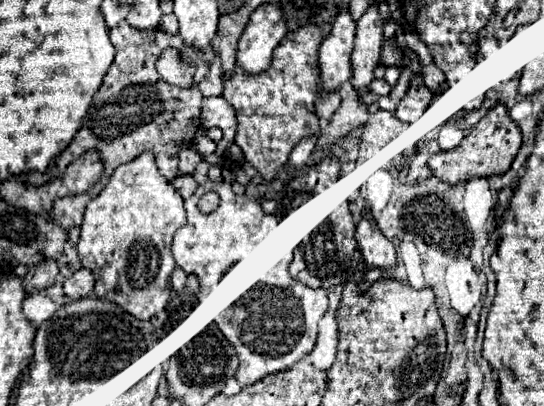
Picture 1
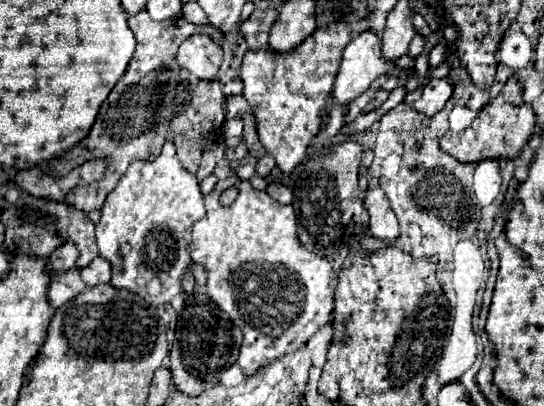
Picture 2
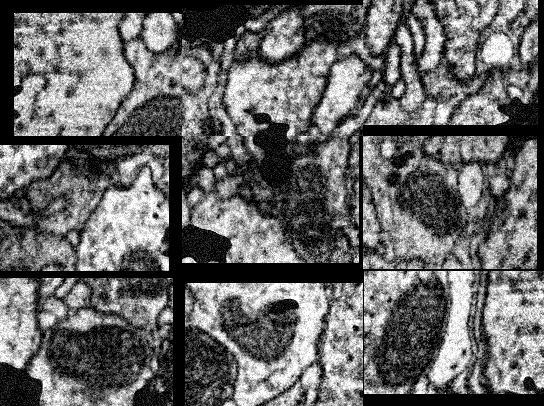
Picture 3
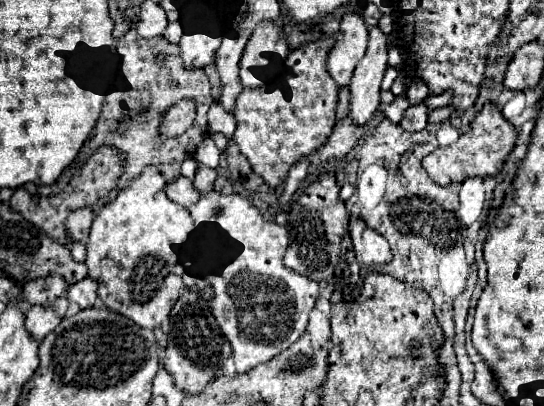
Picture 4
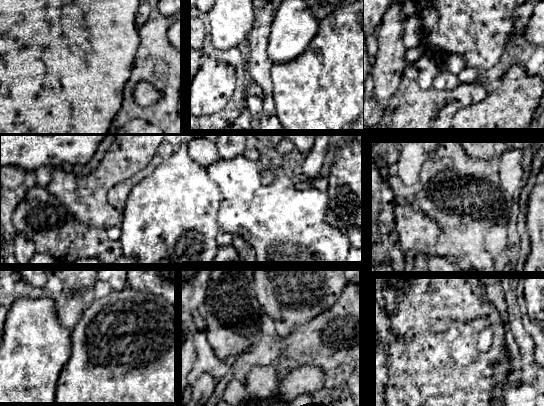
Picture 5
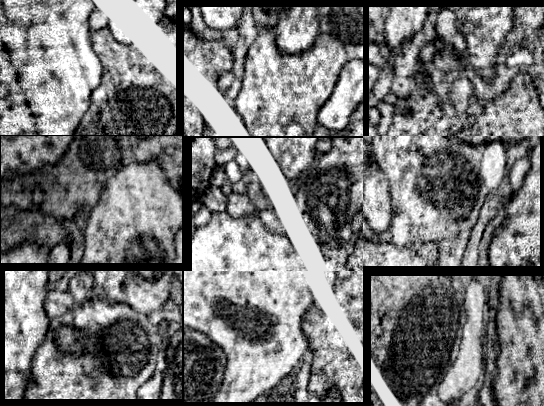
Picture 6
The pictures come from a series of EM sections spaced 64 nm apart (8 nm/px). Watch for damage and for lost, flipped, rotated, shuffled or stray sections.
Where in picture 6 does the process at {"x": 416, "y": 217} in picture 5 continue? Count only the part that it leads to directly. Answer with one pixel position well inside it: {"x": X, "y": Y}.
{"x": 377, "y": 208}

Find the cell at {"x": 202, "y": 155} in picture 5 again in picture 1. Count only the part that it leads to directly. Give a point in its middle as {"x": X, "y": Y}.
{"x": 186, "y": 185}

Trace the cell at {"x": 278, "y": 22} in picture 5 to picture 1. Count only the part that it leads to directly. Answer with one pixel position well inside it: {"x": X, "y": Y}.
{"x": 266, "y": 29}

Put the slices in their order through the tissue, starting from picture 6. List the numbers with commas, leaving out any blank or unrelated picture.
6, 3, 2, 1, 4, 5

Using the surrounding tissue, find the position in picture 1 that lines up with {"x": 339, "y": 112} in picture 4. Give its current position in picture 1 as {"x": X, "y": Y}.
{"x": 333, "y": 103}

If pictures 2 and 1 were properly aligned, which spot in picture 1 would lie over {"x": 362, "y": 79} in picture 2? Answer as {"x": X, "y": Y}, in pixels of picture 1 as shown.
{"x": 340, "y": 81}

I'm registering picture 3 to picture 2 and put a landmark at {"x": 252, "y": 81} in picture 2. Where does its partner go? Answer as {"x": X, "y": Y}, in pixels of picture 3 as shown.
{"x": 237, "y": 101}

